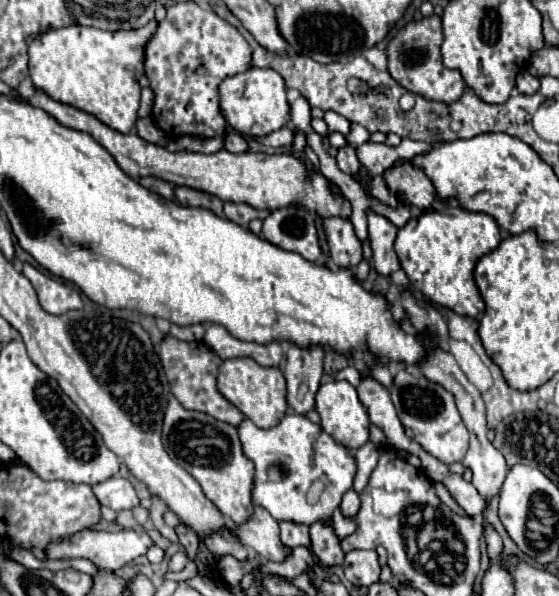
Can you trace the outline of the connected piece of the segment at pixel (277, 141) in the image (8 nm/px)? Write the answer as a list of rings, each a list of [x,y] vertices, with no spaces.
[[[282,128],[278,131],[275,131],[265,137],[252,137],[252,136],[246,136],[246,140],[257,140],[258,142],[261,142],[265,144],[266,146],[272,146],[272,147],[281,147],[290,145],[293,140],[293,130],[290,130],[288,128]]]

